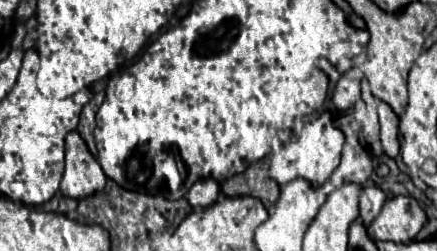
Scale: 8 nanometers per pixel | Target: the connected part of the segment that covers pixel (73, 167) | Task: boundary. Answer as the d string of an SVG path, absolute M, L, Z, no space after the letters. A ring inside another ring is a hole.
M77 131L65 137L65 173L61 179L61 193L65 197L83 199L105 187L105 173L95 157L89 153L85 141Z

